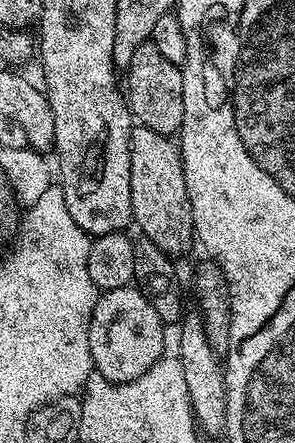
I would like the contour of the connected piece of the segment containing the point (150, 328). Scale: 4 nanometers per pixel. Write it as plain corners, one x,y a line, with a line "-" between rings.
130,284
104,291
98,297
95,308
91,312
89,341
94,344
105,342
105,367
103,367
105,379
116,384
130,382
143,376
143,372
150,370
157,363
158,358
162,357
164,350
161,349
165,346
165,330
167,330
167,326
161,321
159,312
155,312
151,300
147,300
147,296
138,290
136,285

